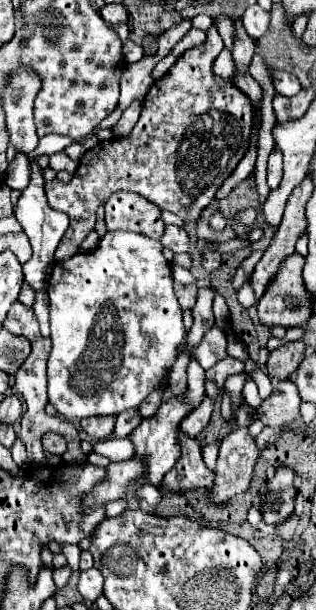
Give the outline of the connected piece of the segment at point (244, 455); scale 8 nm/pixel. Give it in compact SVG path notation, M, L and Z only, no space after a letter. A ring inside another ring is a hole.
M242 401L240 407L237 408L237 429L230 433L222 441L222 445L220 445L220 455L218 455L218 465L216 465L216 477L214 477L214 485L212 485L212 497L210 497L212 503L222 503L228 497L234 497L238 493L248 491L250 481L252 481L252 473L254 473L254 465L256 465L258 455L260 455L260 451L256 447L255 439L248 433L248 426L252 425L256 419L258 419L256 409L248 407Z

